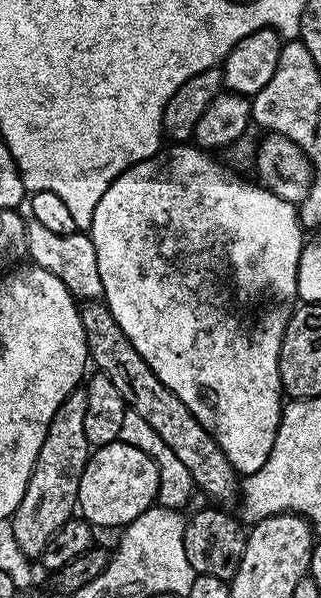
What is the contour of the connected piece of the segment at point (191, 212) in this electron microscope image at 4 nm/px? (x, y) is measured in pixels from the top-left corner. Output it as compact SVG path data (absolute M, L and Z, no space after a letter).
M177 143L177 144L174 144L174 145L173 145L173 146L172 146L172 148L173 148L173 154L171 154L171 155L170 155L170 157L169 157L169 158L167 158L167 159L166 159L166 161L161 161L161 160L162 160L162 159L150 159L150 160L148 160L148 161L140 161L140 162L139 162L139 163L135 163L135 164L134 164L134 165L133 165L133 166L131 166L131 168L130 168L130 169L128 169L128 170L127 170L127 171L123 171L123 172L122 172L122 173L120 173L120 174L119 174L119 175L118 175L118 177L116 177L116 178L115 178L115 180L114 180L114 181L113 181L113 182L112 182L112 183L111 183L111 184L109 184L109 186L108 186L108 187L107 187L107 191L103 191L103 199L99 199L99 203L98 203L98 204L97 204L97 206L96 206L96 207L95 207L95 213L94 213L94 215L93 215L93 222L92 222L92 223L91 223L91 227L90 227L90 228L89 228L89 230L87 230L87 232L88 232L88 234L89 234L89 237L90 237L90 238L91 238L91 240L92 240L92 241L93 241L93 243L94 243L94 245L95 245L95 255L96 255L96 256L97 256L97 259L98 259L98 261L99 261L99 279L100 279L100 280L101 280L101 292L102 292L102 294L103 294L103 304L105 304L105 306L106 306L106 307L107 307L107 308L108 308L108 309L109 309L109 310L110 310L110 311L111 311L111 315L112 315L112 316L113 316L113 318L114 318L114 319L115 319L115 323L116 323L116 324L117 324L117 325L118 325L118 327L120 327L120 329L121 329L121 330L122 330L122 331L123 331L123 335L127 335L127 339L131 339L131 343L132 343L132 344L133 344L133 346L134 346L134 347L135 347L135 351L139 351L139 355L143 355L143 359L144 359L144 360L145 360L145 362L146 362L146 363L148 363L148 364L149 364L149 366L150 366L150 367L152 367L152 369L153 369L153 370L154 370L154 371L155 371L155 375L156 375L156 376L157 376L157 378L158 378L158 379L160 379L160 381L161 381L161 382L162 382L162 383L164 383L164 384L165 384L165 385L166 385L166 387L167 387L167 388L168 388L168 389L170 389L170 391L171 391L171 392L172 392L172 393L173 393L173 394L174 394L174 395L175 395L175 396L177 396L177 397L178 397L178 398L179 398L179 399L183 399L183 403L184 403L184 404L185 404L185 406L187 406L187 407L188 407L188 408L189 408L189 410L190 410L190 411L191 411L191 415L195 415L195 419L199 419L199 423L200 423L200 424L201 424L201 426L203 426L203 427L204 427L204 429L206 429L206 431L207 431L207 432L209 432L209 434L210 434L210 435L211 435L211 436L212 436L212 437L213 437L213 438L214 438L214 439L215 439L215 443L219 443L219 447L223 447L223 455L227 455L227 459L228 459L228 460L229 460L229 462L230 462L230 463L231 463L231 467L232 467L232 468L233 468L233 469L236 469L236 470L237 470L237 472L238 472L238 474L241 474L241 475L248 475L248 474L251 474L251 473L254 473L254 472L255 472L255 471L259 471L259 467L263 467L263 463L267 463L267 459L268 459L268 458L269 458L269 456L270 456L270 455L271 455L271 447L272 447L272 446L273 446L273 444L274 444L274 443L275 443L275 435L276 435L276 434L277 434L277 428L278 428L278 427L279 427L279 423L280 423L280 422L281 422L281 410L282 410L282 408L283 408L283 400L282 400L282 401L281 401L281 397L282 397L282 398L283 398L283 390L282 390L282 387L281 387L281 376L280 376L280 375L279 375L279 351L280 351L280 350L281 350L281 340L282 340L282 339L283 339L283 335L284 335L284 334L285 334L285 323L286 323L286 320L287 320L287 313L286 313L286 310L284 310L284 311L283 311L283 310L281 310L281 309L269 309L269 310L267 310L267 311L266 311L266 313L261 313L261 314L257 314L257 304L259 304L259 303L260 303L260 301L261 301L261 296L263 296L263 295L264 295L264 293L266 293L266 295L267 295L267 296L269 296L269 297L278 297L278 299L279 299L279 300L281 300L281 301L289 301L289 300L291 300L291 299L292 299L292 300L294 300L294 298L296 298L296 297L297 297L297 268L298 268L298 267L299 267L299 263L300 263L300 253L301 253L301 249L302 249L302 246L303 246L303 238L302 238L302 239L301 239L301 236L303 236L303 230L302 230L302 228L301 228L301 221L300 221L300 220L299 220L299 219L298 219L298 217L297 217L297 205L296 205L296 204L294 204L294 202L291 202L291 201L284 201L284 200L283 200L283 199L279 199L279 195L275 195L275 194L274 194L274 193L273 193L273 192L272 192L272 191L271 191L271 190L270 190L270 189L266 189L266 188L264 188L264 187L262 187L262 186L261 186L261 185L260 185L260 184L257 184L257 183L252 183L252 184L253 184L253 185L248 185L248 183L247 183L247 182L245 182L245 181L241 181L241 177L240 177L240 175L239 175L239 174L237 174L237 173L232 173L232 171L231 171L231 170L229 170L229 169L224 169L224 167L223 167L223 166L221 166L221 165L220 165L220 163L219 163L219 162L217 162L217 161L212 161L212 159L211 159L211 158L209 158L209 157L212 157L212 156L210 156L210 154L209 154L209 153L208 153L208 152L205 152L205 151L202 151L202 150L201 150L201 149L200 149L200 148L198 148L198 146L197 146L197 145L196 145L196 144L193 144L193 143Z

